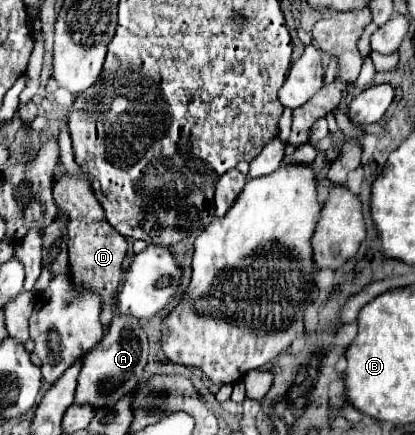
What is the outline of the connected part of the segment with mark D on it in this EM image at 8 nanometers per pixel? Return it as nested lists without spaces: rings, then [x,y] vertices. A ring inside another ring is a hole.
[[[66,172],[56,176],[54,182],[54,200],[58,206],[58,216],[68,214],[68,252],[70,252],[70,274],[78,286],[96,290],[102,300],[102,324],[108,326],[116,316],[116,288],[124,278],[124,258],[128,252],[128,242],[122,234],[118,234],[108,220],[104,218],[104,210],[92,192],[92,184],[88,176],[82,174],[74,178]]]

